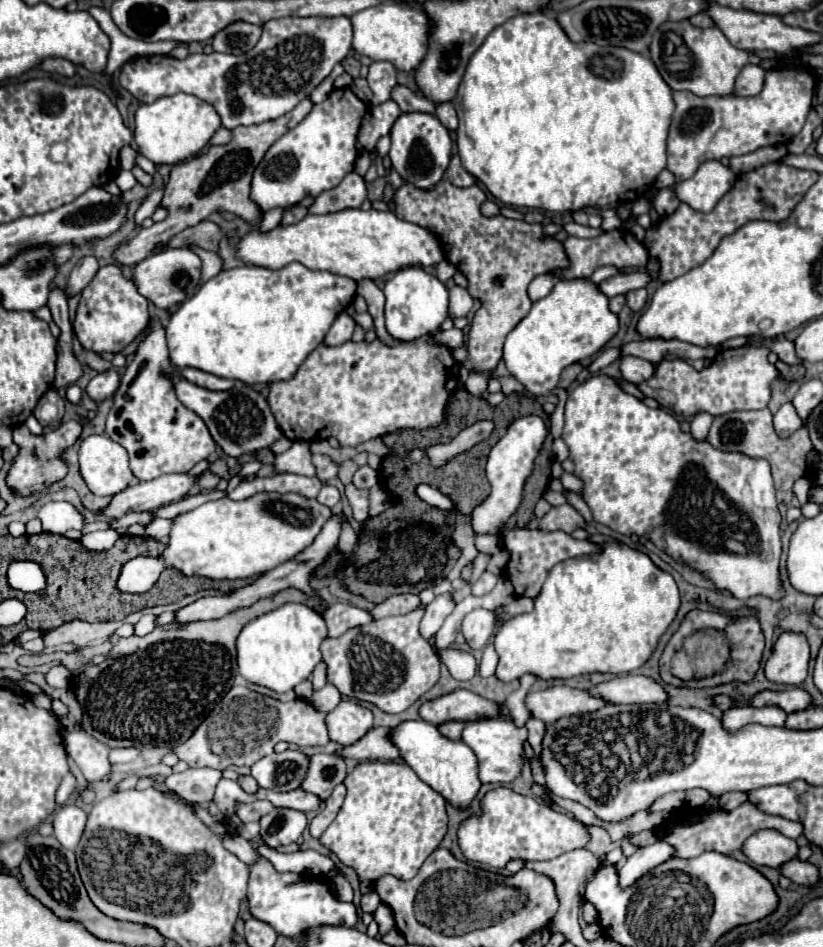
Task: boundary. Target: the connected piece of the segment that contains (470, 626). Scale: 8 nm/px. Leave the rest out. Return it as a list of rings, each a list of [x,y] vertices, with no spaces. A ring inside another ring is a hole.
[[[488,609],[470,611],[462,621],[462,635],[470,649],[482,649],[494,635],[494,613]]]

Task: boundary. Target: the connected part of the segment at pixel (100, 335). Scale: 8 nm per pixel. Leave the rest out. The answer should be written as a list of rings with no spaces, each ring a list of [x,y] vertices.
[[[110,263],[100,267],[90,285],[82,291],[72,327],[84,349],[116,355],[146,329],[148,319],[148,301],[138,293],[136,283],[122,273],[120,265]]]

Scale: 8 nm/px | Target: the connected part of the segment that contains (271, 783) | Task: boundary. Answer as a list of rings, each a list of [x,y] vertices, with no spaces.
[[[284,751],[262,757],[252,765],[250,775],[258,781],[260,787],[272,791],[292,791],[298,789],[306,773],[308,757],[300,751]]]

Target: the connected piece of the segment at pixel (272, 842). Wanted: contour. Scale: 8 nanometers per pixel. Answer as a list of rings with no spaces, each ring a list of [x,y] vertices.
[[[274,809],[260,819],[260,837],[268,847],[276,849],[298,841],[306,825],[308,821],[304,813],[294,809]]]

